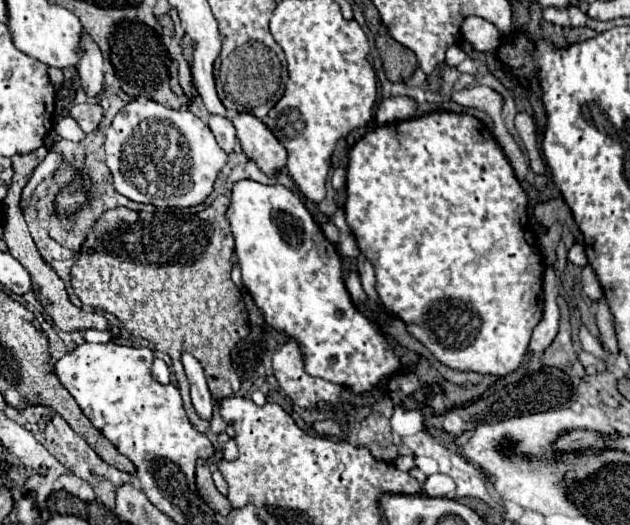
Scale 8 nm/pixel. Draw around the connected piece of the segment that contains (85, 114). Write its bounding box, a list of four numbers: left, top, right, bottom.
[70,104,104,134]

